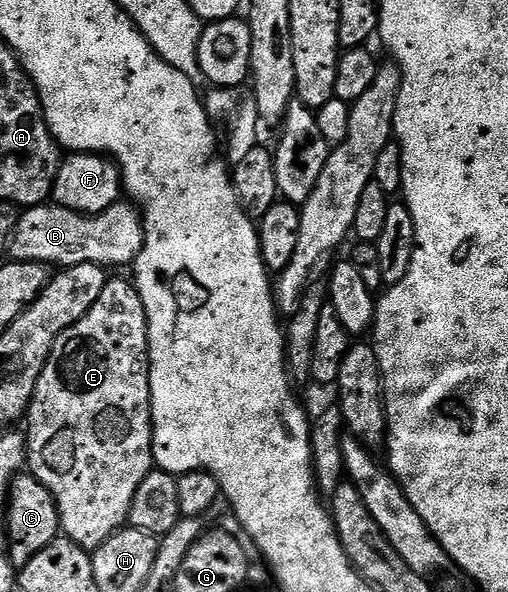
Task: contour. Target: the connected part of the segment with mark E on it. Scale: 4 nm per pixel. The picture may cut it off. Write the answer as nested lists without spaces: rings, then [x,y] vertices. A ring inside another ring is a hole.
[[[108,279],[105,290],[101,290],[101,298],[93,302],[93,306],[73,326],[69,326],[53,342],[53,350],[37,378],[35,393],[31,404],[27,407],[25,417],[25,435],[27,438],[27,463],[30,475],[35,476],[49,490],[55,499],[59,511],[59,527],[66,539],[72,540],[77,546],[94,550],[103,545],[114,532],[128,523],[129,506],[133,502],[133,494],[137,494],[137,486],[153,470],[153,457],[151,455],[151,391],[149,390],[149,358],[147,357],[147,319],[145,306],[141,302],[139,292],[130,279]]]

